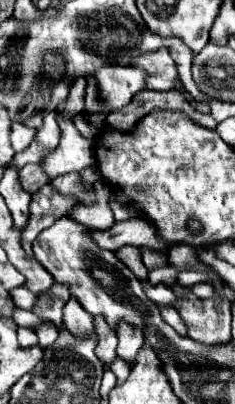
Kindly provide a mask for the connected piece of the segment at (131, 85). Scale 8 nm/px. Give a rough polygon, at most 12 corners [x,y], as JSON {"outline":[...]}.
{"outline":[[107,65],[93,77],[109,111],[145,91],[145,71]]}

